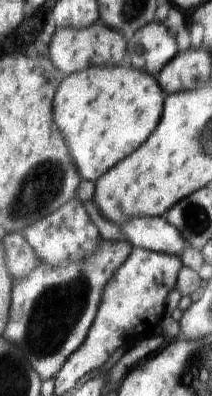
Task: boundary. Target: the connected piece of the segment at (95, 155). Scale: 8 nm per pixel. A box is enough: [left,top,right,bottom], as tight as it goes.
[58,66,165,183]

